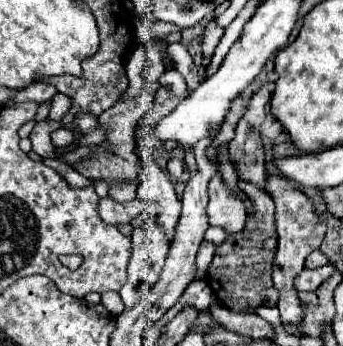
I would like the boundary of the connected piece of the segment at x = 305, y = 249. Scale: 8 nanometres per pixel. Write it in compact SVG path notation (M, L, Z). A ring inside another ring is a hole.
M268 177L266 191L272 195L272 199L276 203L278 251L276 251L276 259L274 259L272 281L274 281L276 289L280 291L278 309L280 309L280 317L282 317L284 325L292 325L292 327L300 329L302 301L298 299L298 289L294 289L294 281L296 281L298 273L302 273L306 257L320 247L320 243L324 239L324 233L326 233L326 223L314 213L308 197L296 185L292 185L290 181L286 181L282 177Z

